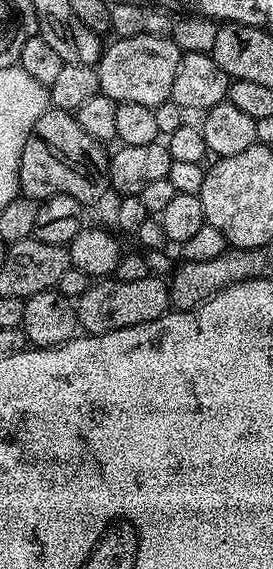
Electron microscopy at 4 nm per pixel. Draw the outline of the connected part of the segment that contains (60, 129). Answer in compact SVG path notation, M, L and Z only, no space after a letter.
M50 107L39 122L35 122L23 146L19 162L21 192L38 202L46 200L48 196L67 194L81 201L82 205L89 206L92 200L110 191L109 158L106 145L91 138L91 134L86 134L74 113Z

